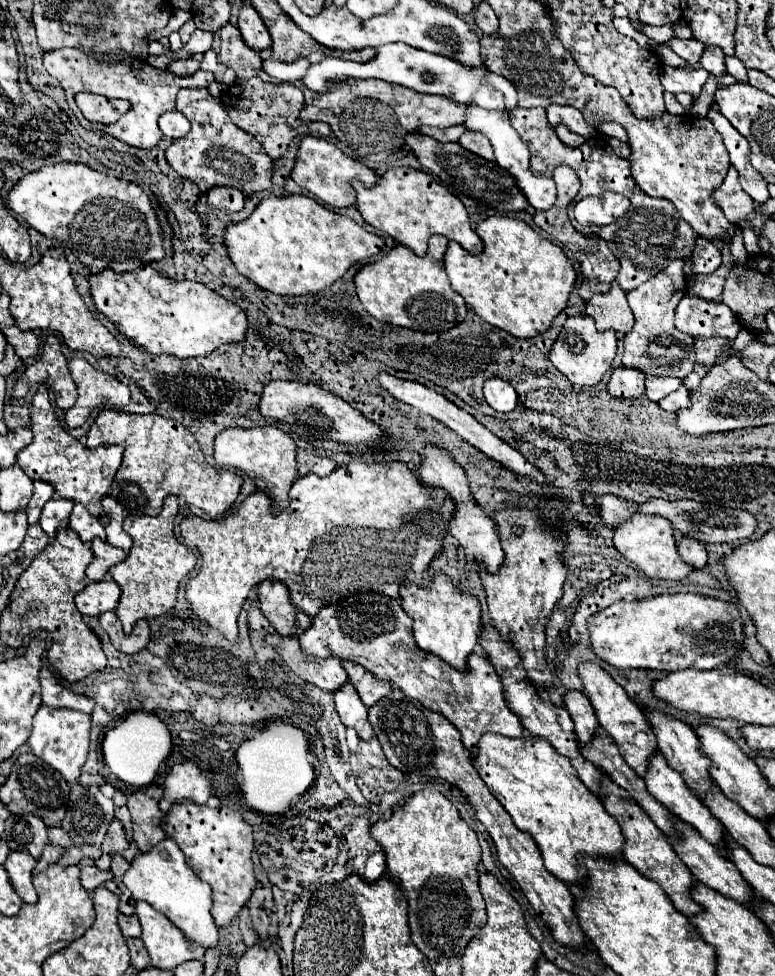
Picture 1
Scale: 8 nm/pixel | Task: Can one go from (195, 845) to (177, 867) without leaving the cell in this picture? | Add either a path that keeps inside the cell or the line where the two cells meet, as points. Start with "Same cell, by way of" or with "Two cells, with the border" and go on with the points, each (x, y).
Two cells, with the border (167, 836), (178, 844), (178, 847), (180, 847), (185, 855), (186, 863), (192, 868), (192, 871), (202, 881), (211, 885), (213, 901), (211, 911)

